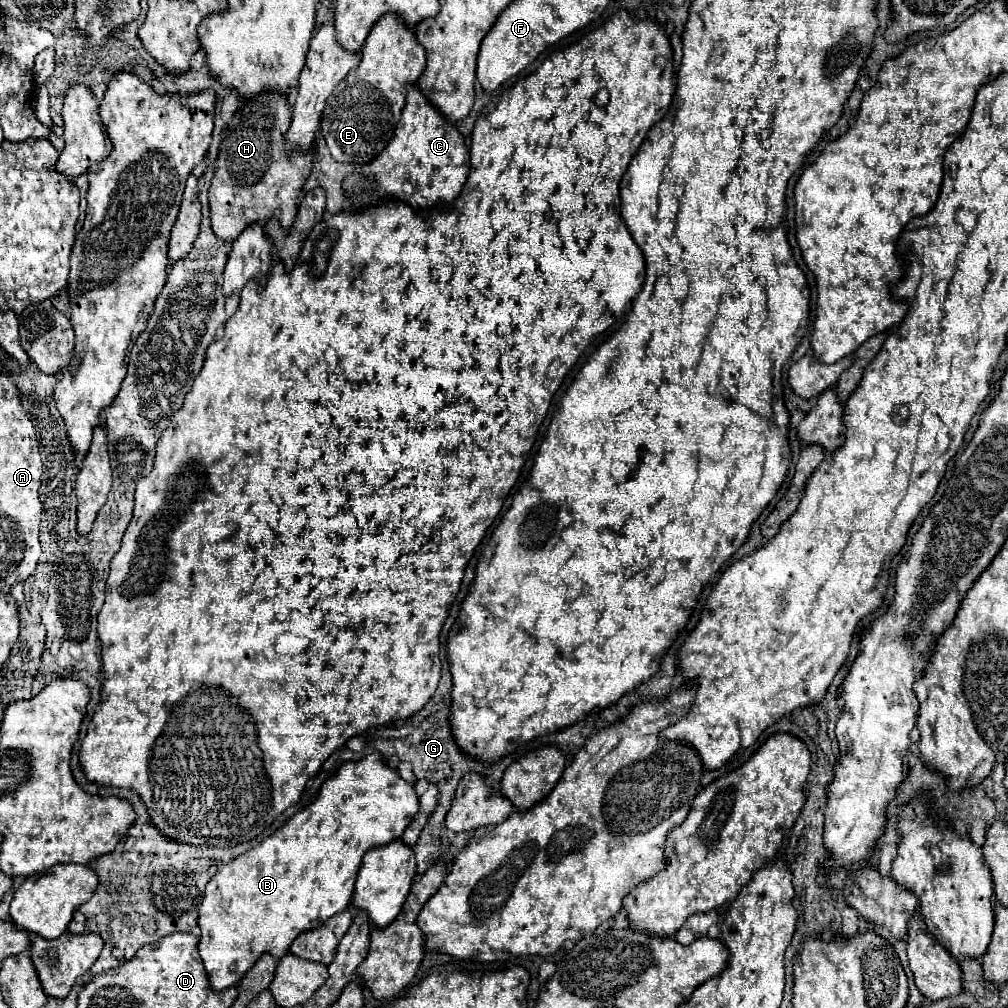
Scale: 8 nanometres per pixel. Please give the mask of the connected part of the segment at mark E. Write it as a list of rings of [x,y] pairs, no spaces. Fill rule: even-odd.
[[[385,13],[365,39],[359,67],[347,73],[323,109],[321,133],[331,155],[341,163],[365,165],[373,161],[387,147],[397,129],[405,105],[407,83],[417,83],[423,69],[425,49],[417,45],[415,31],[395,13]]]

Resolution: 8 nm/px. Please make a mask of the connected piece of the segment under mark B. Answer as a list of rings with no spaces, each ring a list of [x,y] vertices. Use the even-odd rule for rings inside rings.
[[[375,751],[359,761],[343,763],[337,775],[321,785],[315,803],[285,821],[285,825],[257,847],[235,857],[229,865],[223,865],[207,883],[197,921],[201,927],[199,955],[209,973],[211,987],[221,991],[237,985],[265,951],[281,959],[299,933],[315,929],[335,913],[345,911],[353,897],[355,879],[365,851],[399,839],[417,811],[419,795],[415,783],[401,779],[397,769],[389,767],[381,759],[381,753]]]

